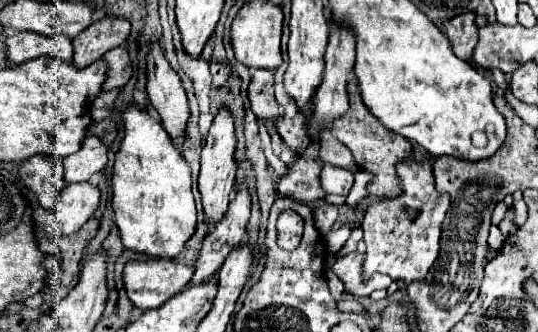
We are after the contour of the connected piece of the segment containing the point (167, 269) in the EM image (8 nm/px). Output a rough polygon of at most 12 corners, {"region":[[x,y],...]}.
{"region":[[172,259],[128,261],[126,295],[156,309],[188,285],[194,267]]}

